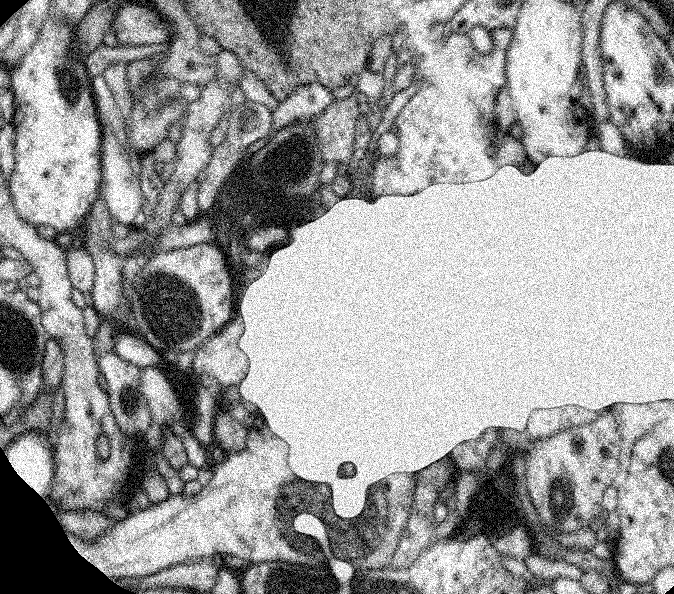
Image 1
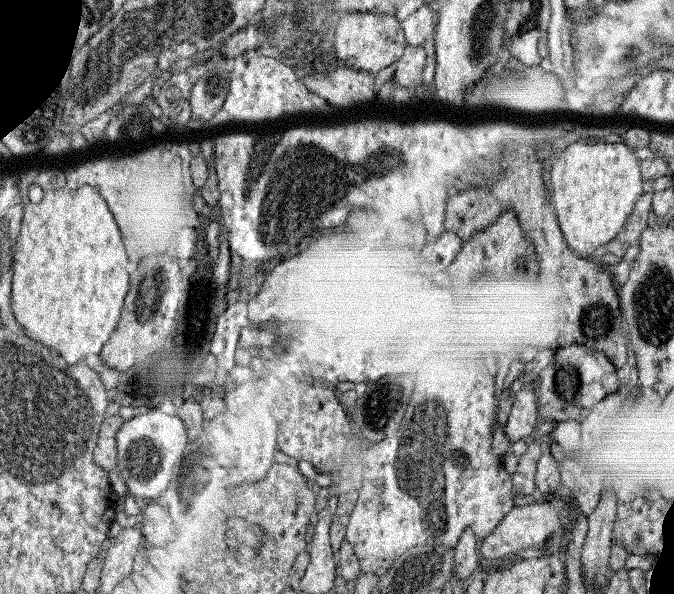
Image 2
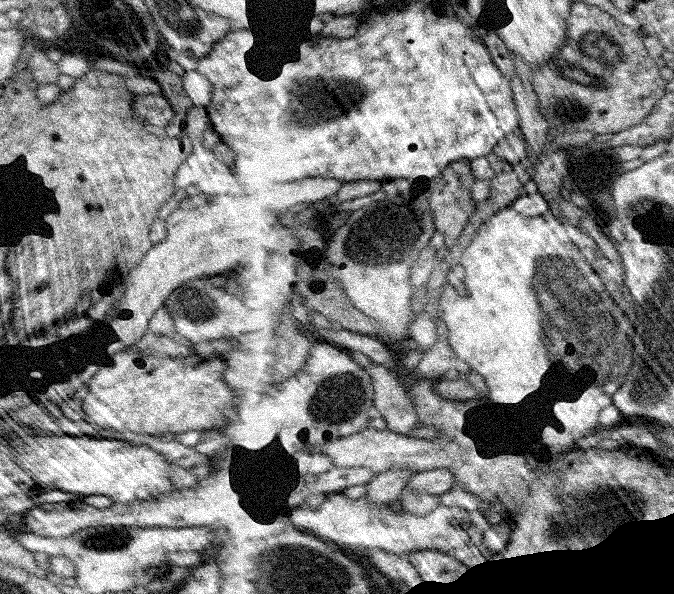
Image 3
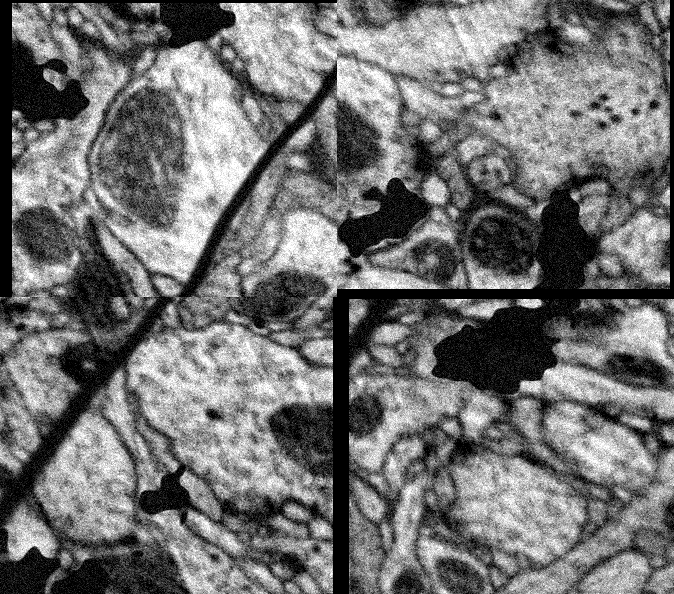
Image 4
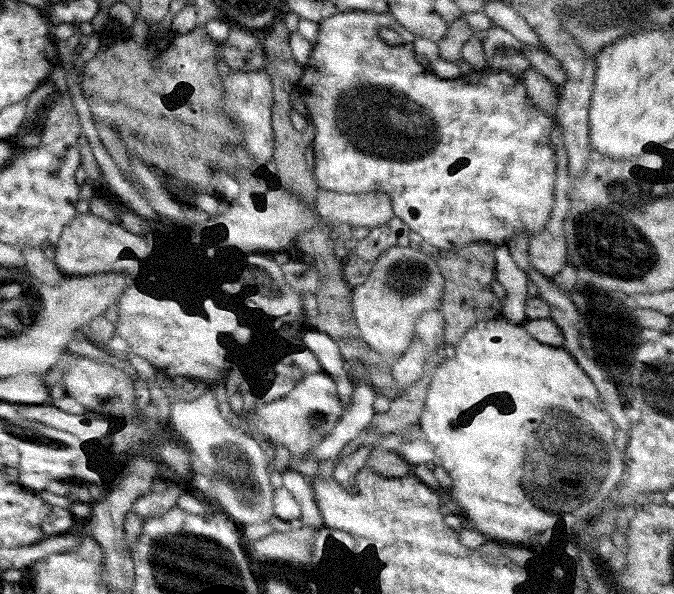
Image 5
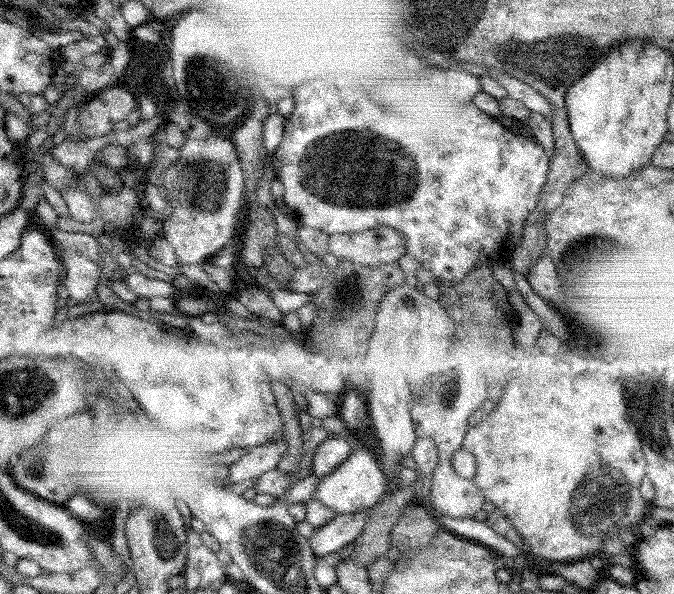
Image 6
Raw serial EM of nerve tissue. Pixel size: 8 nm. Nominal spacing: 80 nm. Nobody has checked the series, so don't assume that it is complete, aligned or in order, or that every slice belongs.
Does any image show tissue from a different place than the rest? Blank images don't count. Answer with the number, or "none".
2

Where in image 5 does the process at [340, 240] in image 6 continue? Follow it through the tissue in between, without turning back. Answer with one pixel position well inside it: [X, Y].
[373, 209]

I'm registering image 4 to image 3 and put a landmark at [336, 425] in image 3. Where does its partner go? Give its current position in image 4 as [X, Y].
[370, 385]

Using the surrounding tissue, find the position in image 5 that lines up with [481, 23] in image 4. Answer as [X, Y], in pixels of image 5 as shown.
[246, 237]

